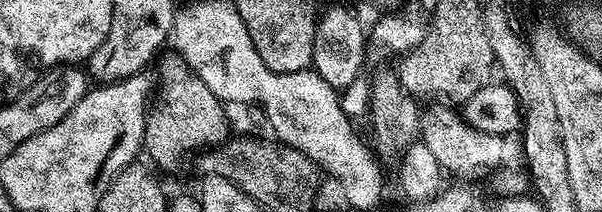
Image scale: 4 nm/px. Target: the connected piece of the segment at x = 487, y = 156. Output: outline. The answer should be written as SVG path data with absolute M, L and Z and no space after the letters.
M432 104L429 106L432 107L429 110L425 109L420 115L420 138L426 144L426 148L430 148L430 152L438 160L443 171L470 172L478 167L508 166L504 168L510 168L523 163L523 145L504 146L505 135L487 134L474 129L457 111L456 114L452 111L455 109L451 105Z

